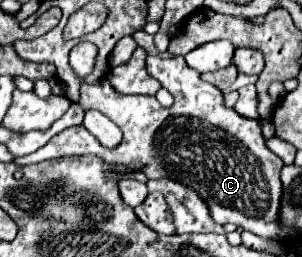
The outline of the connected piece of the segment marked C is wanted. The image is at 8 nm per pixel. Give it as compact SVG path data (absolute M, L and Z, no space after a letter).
M148 57L148 73L162 83L174 97L172 107L160 107L156 97L124 97L118 95L108 79L100 79L94 85L82 83L82 105L106 113L124 133L118 147L104 147L84 127L68 127L54 135L38 151L16 157L18 167L40 163L46 159L68 155L96 155L108 165L122 165L132 171L142 171L148 179L174 179L194 189L210 209L210 217L224 225L236 223L244 231L258 237L286 235L278 225L280 209L280 163L278 155L272 155L264 145L262 119L248 119L238 115L232 107L224 105L224 95L210 83L200 79L200 73L186 65L184 57Z

